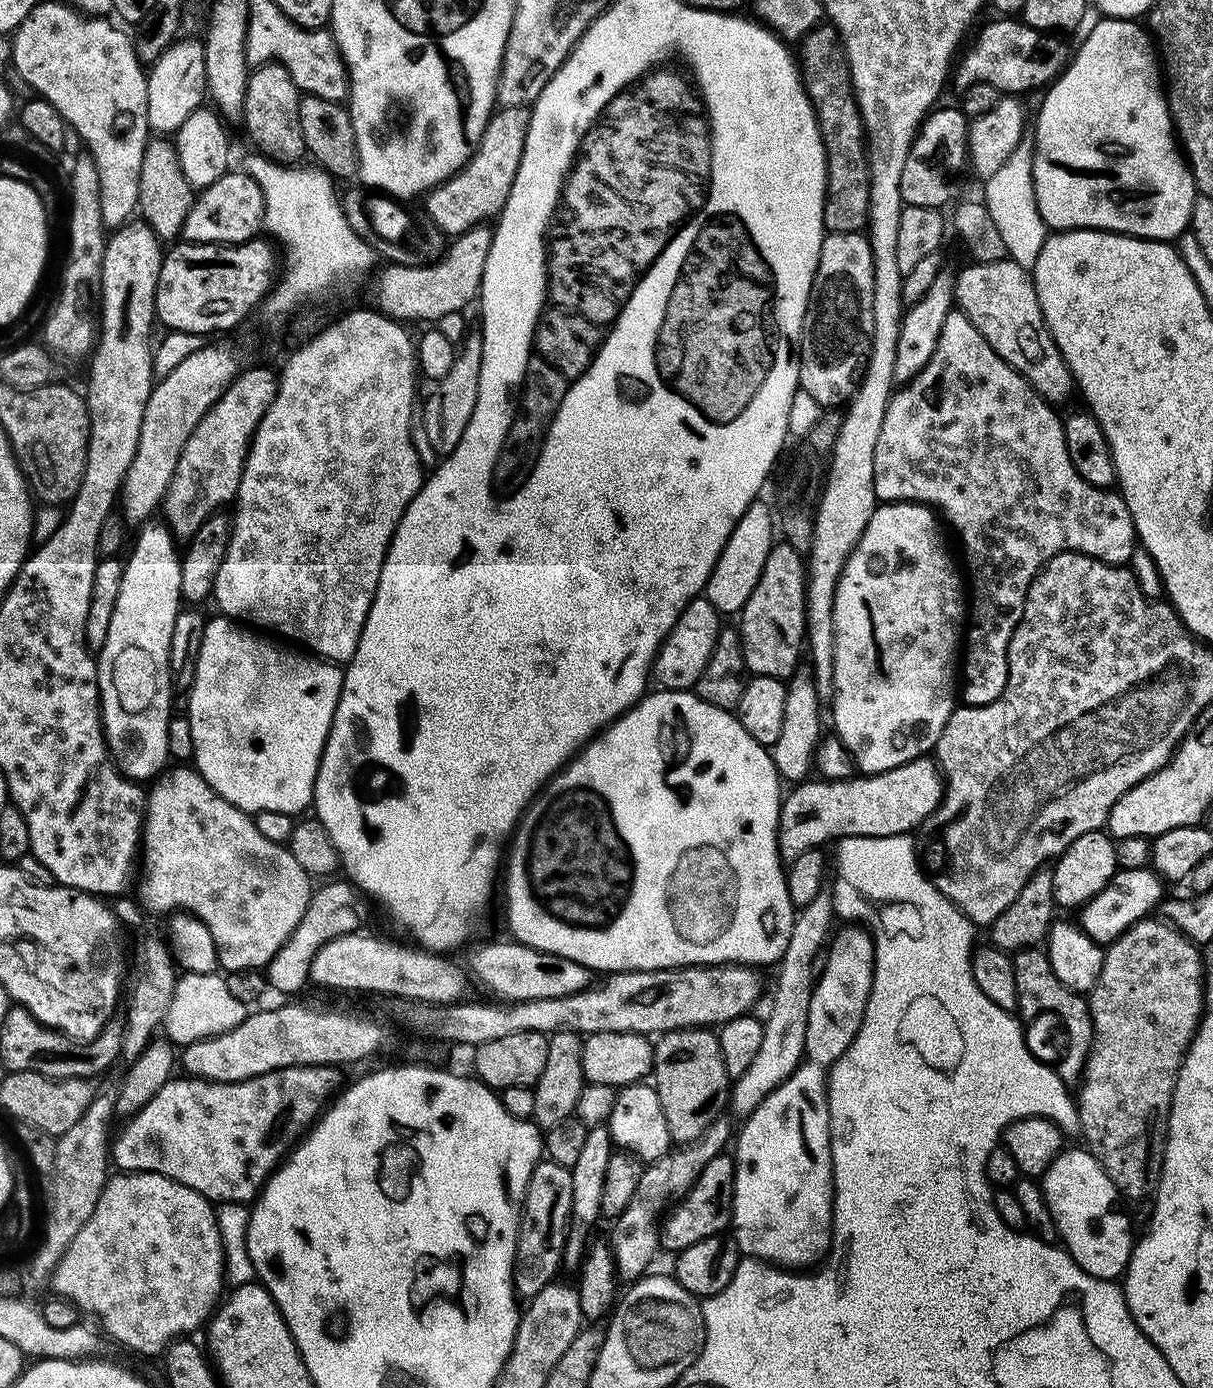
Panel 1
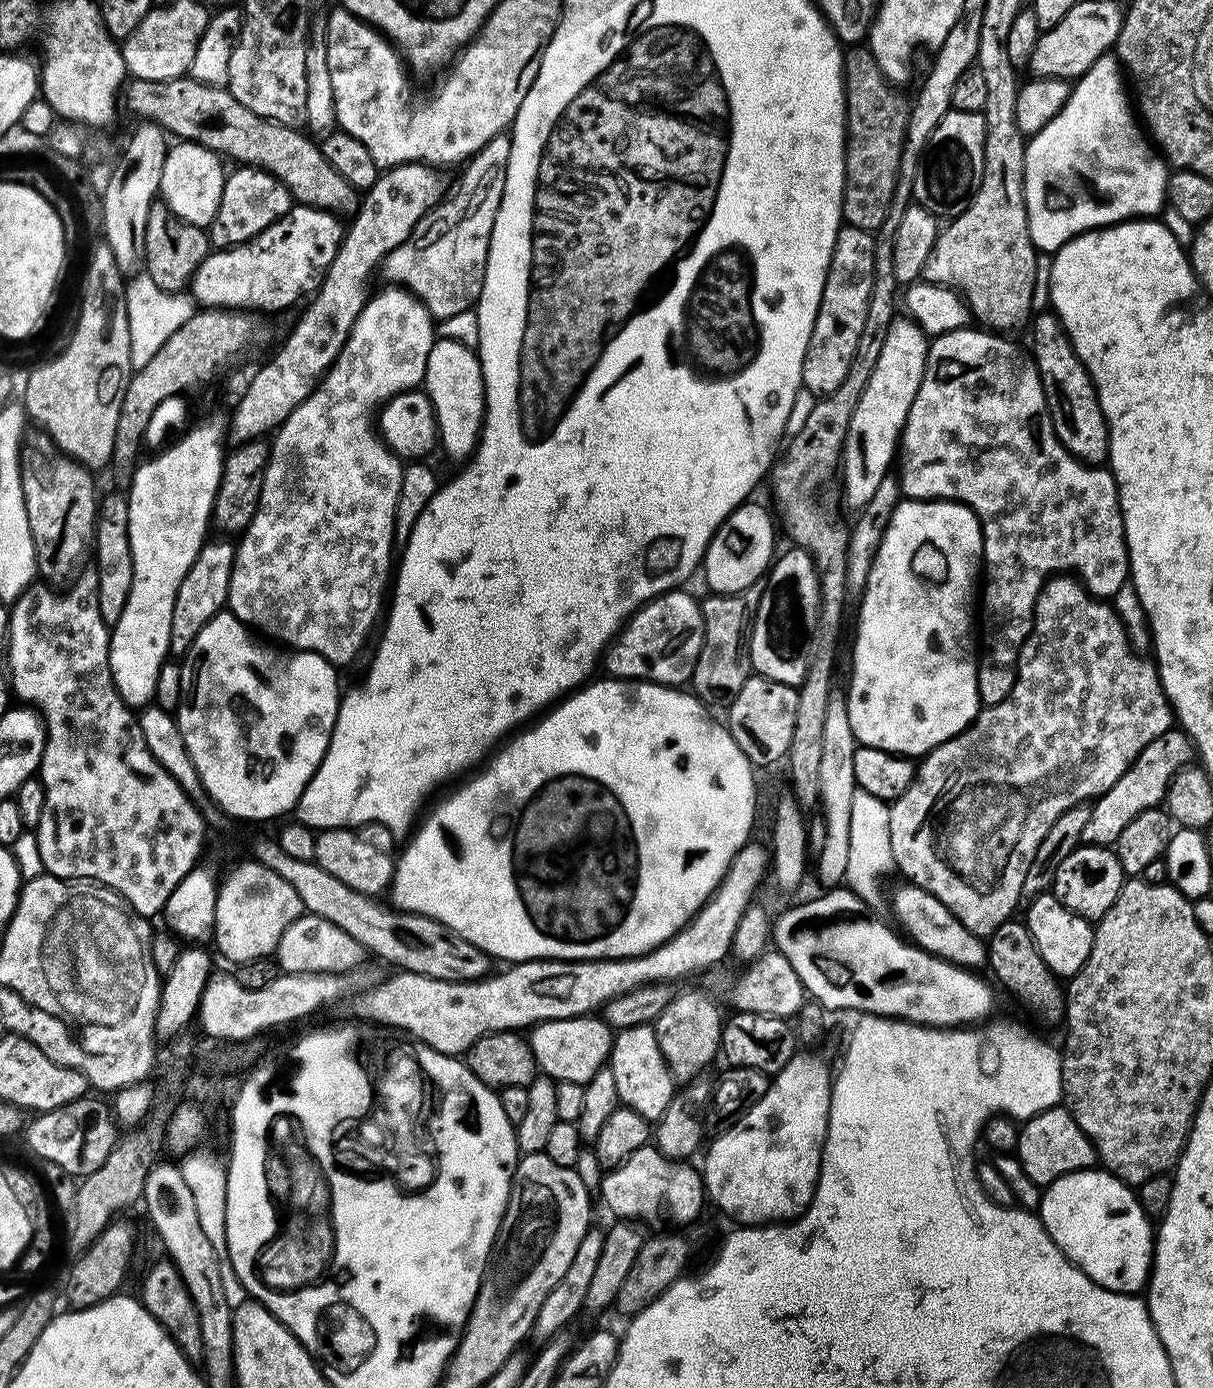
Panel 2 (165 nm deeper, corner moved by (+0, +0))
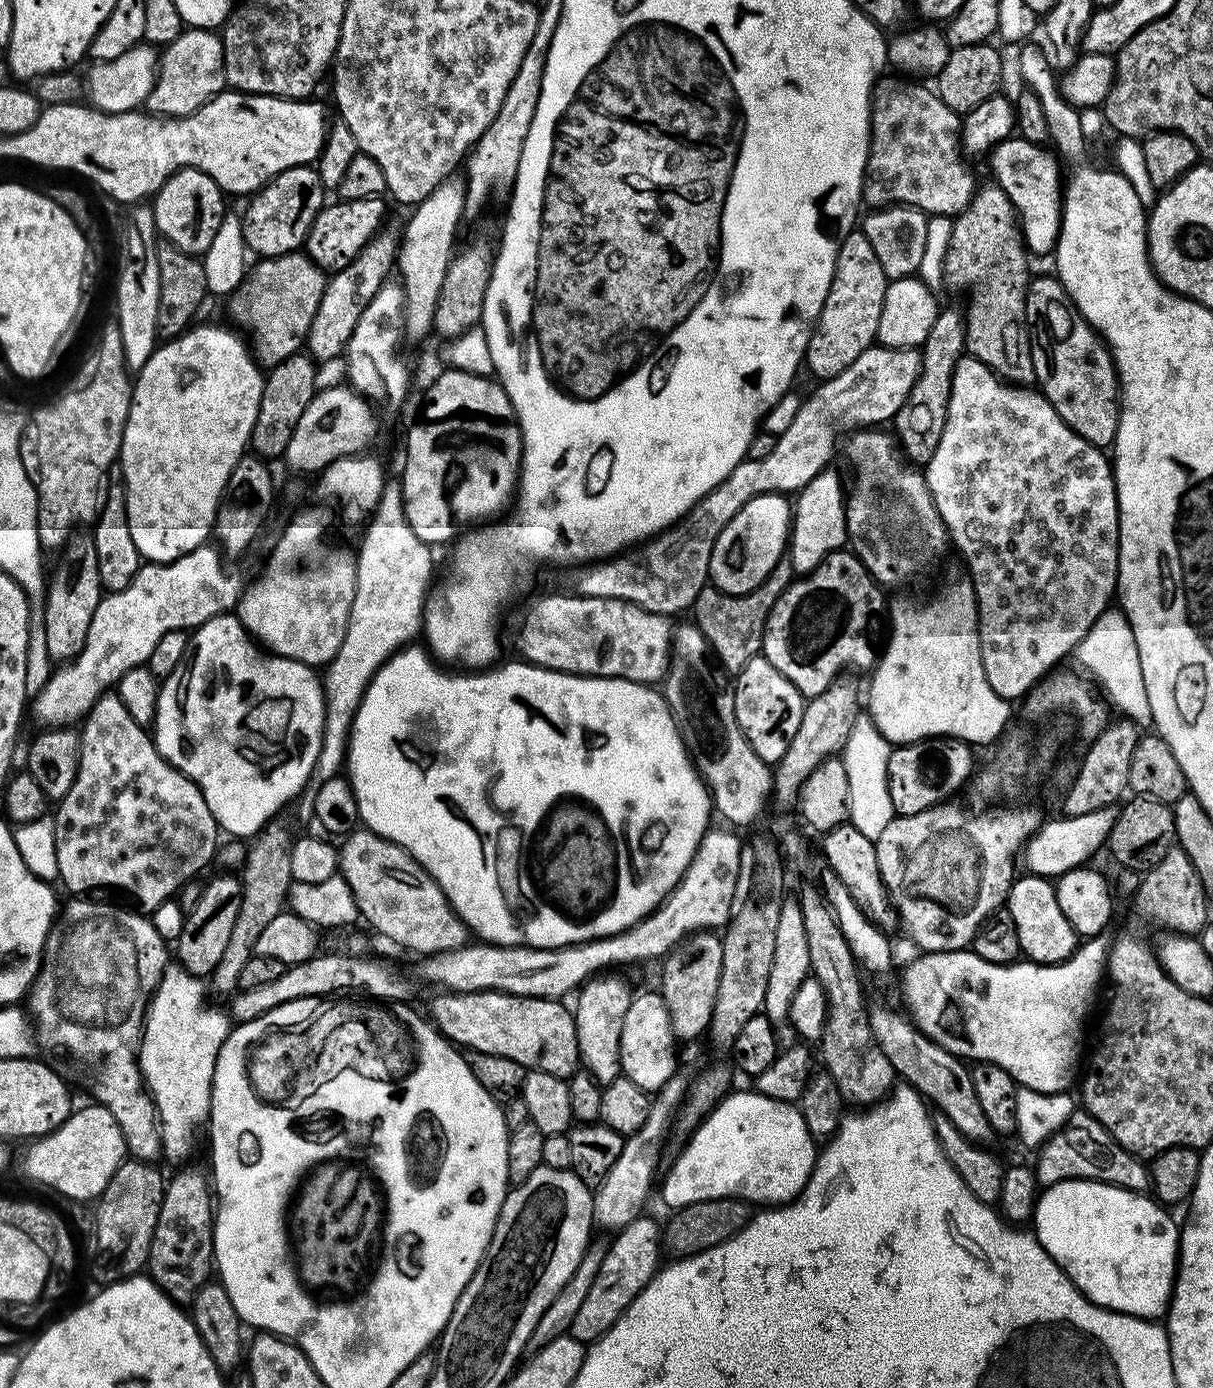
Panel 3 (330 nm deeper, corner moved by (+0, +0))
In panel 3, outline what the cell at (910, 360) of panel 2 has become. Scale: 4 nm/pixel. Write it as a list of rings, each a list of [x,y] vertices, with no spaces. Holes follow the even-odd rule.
[[[833,470],[819,472],[801,488],[794,500],[794,515],[790,529],[790,545],[787,556],[792,559],[792,570],[796,574],[814,571],[831,552],[841,551],[848,540],[846,526],[846,488],[840,485],[840,476]]]

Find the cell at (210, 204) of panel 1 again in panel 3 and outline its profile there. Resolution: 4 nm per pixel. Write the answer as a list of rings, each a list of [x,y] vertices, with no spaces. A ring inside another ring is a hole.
[[[315,167],[287,168],[268,181],[259,192],[247,201],[248,209],[242,212],[244,243],[260,258],[284,256],[305,247],[314,218],[318,218],[326,203],[326,189]]]

